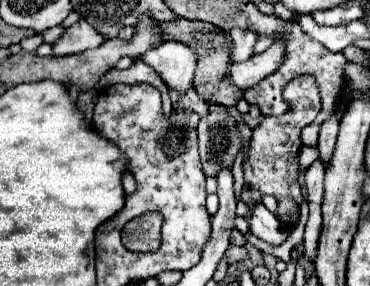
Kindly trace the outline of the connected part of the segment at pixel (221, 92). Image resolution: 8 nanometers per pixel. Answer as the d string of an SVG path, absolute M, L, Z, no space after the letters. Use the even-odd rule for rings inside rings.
M186 18L162 22L160 32L164 32L164 40L180 40L180 44L188 44L196 52L198 64L196 64L192 86L202 100L206 100L206 102L212 100L214 104L234 106L238 102L238 98L242 98L242 92L238 88L234 88L226 78L226 68L230 64L228 62L228 54L230 54L230 34L228 32L224 32L208 22L192 22Z

